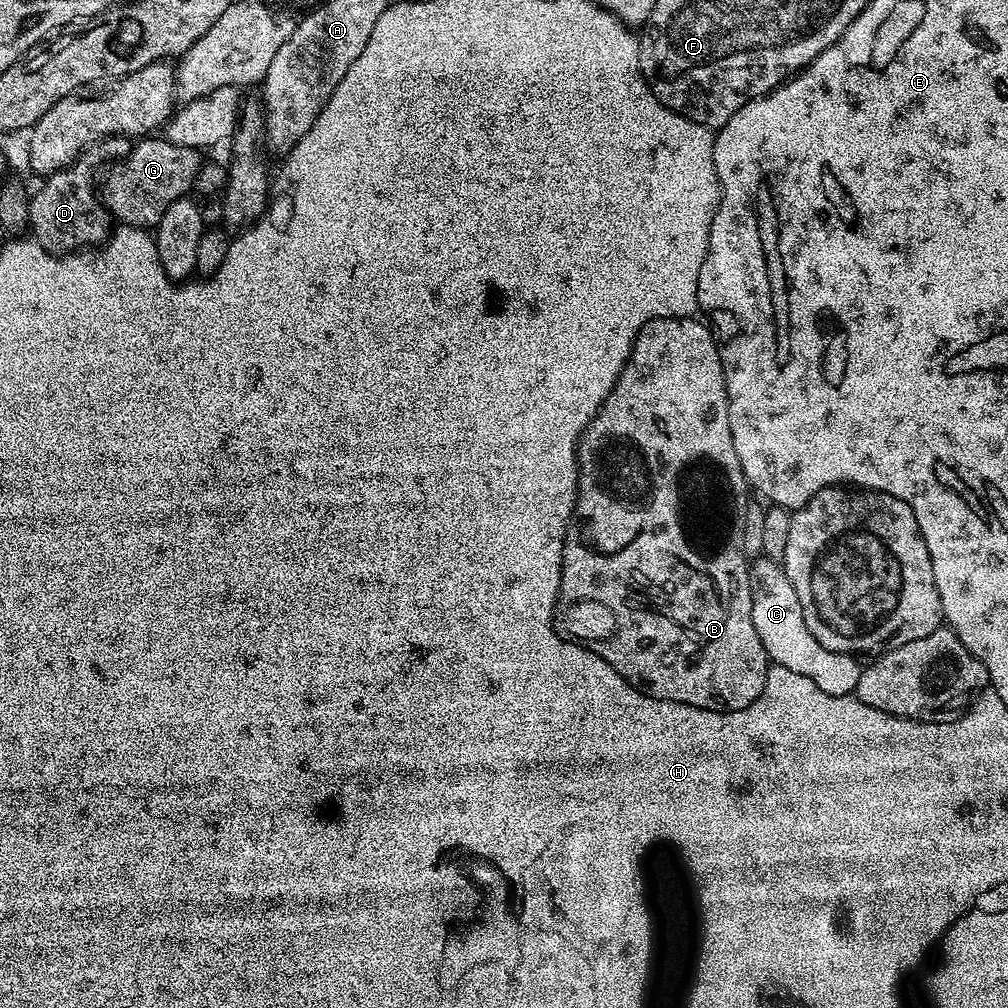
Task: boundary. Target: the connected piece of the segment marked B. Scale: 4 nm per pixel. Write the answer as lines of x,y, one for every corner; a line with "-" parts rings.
658,318
642,326
618,382
580,435
580,442
576,445
576,461
580,463
576,510
572,523
568,525
568,533
564,536
562,578
552,615
552,624
558,635
575,640
598,654
598,658
610,662
623,680
648,696
715,712
733,712
750,706
750,702
762,694
770,667
762,638
758,638
758,630
754,630
750,560
744,557
744,519
748,516
750,485
744,479
744,471
734,450
734,438
730,434
728,395
724,367
720,361
720,345
703,319

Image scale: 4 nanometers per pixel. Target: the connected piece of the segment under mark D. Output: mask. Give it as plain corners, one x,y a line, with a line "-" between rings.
110,136
104,140
98,141
91,145
80,154
79,157
67,168
60,168
53,172
43,182
40,189
33,191
29,199
29,224
31,239
38,242
48,252
57,254
67,254
77,250
87,250
93,246
100,246
107,241
113,227
114,218
109,214
104,206
103,200
98,195
98,184
92,175
95,174
96,168
103,169
113,162
119,161
127,156
128,151
132,149
133,141
127,136

